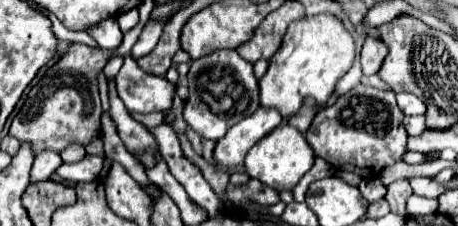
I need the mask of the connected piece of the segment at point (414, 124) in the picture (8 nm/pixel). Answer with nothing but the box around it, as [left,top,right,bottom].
[405,115,427,135]

